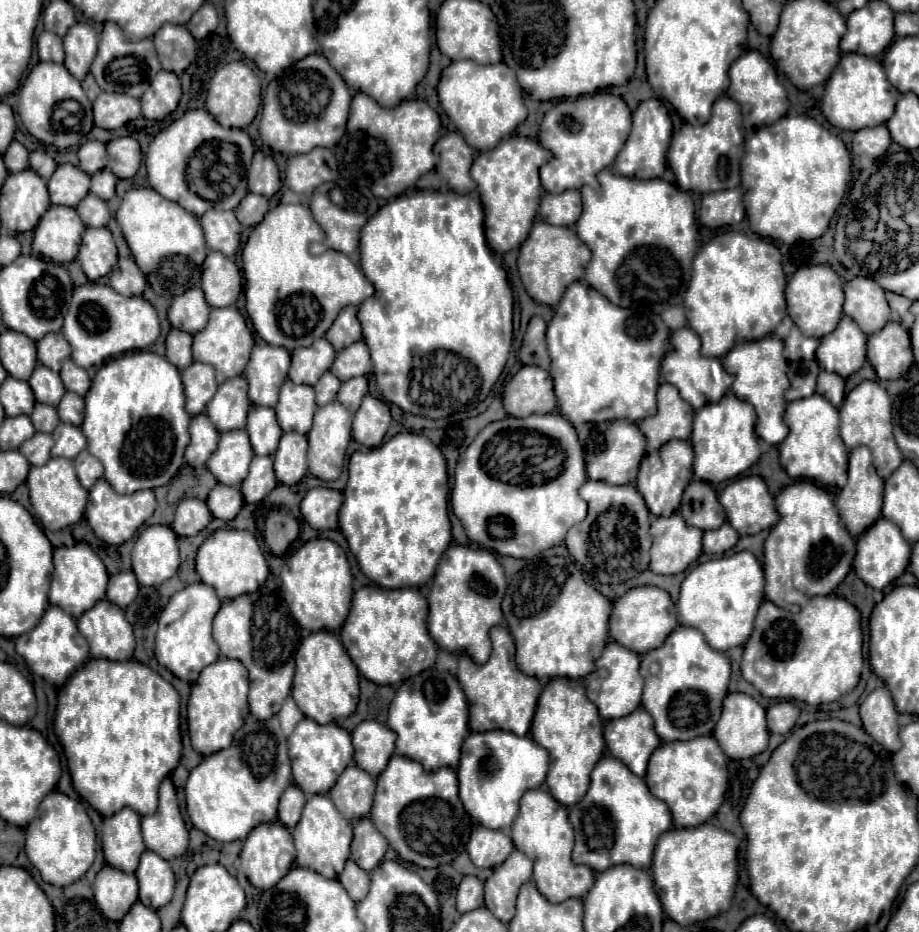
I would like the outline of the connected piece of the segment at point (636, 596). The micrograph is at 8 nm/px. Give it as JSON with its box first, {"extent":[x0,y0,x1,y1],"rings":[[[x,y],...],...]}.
{"extent":[610,586,678,654],"rings":[[[656,586],[630,588],[624,596],[620,596],[614,602],[614,610],[610,616],[612,640],[638,654],[646,654],[652,648],[660,648],[660,644],[664,644],[664,640],[676,626],[678,626],[676,604],[670,600],[670,594],[666,590]]]}

